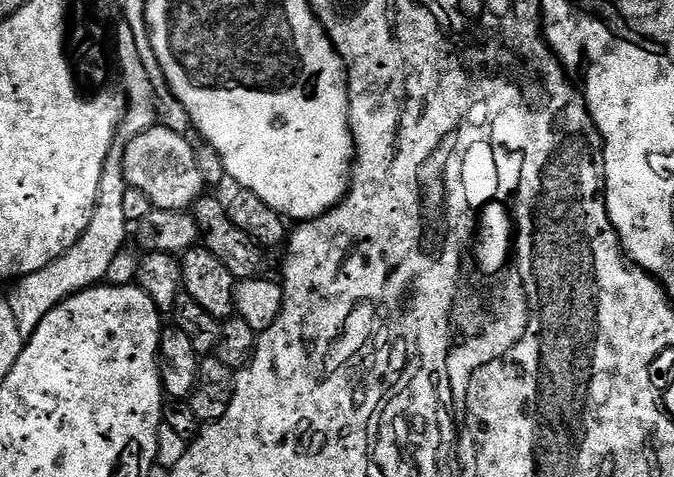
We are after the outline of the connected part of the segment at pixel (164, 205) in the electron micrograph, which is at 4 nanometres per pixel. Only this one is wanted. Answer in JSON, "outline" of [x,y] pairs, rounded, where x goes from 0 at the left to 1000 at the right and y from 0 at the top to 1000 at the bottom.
{"outline":[[[239,264],[220,268],[205,281],[187,310],[184,371],[193,394],[214,400],[227,436],[280,442],[298,411],[306,388],[300,356],[294,356],[291,314],[277,283]]]}

